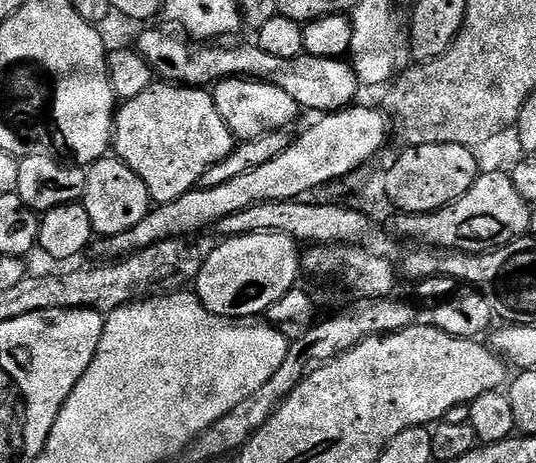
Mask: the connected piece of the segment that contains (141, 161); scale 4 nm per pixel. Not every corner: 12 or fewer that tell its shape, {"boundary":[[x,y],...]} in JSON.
{"boundary":[[155,83],[117,106],[113,152],[154,205],[236,148],[213,92]]}

